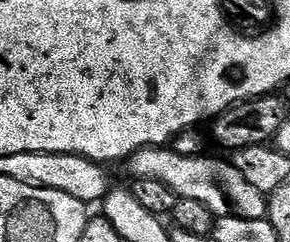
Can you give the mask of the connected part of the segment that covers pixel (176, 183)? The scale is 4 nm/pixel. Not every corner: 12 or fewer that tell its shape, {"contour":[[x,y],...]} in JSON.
{"contour":[[169,146],[130,156],[215,217],[265,219],[267,196],[233,162],[180,157]]}

